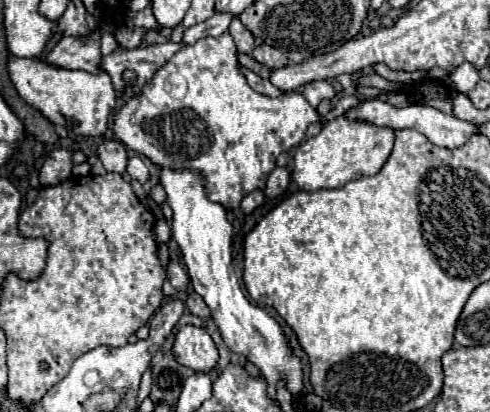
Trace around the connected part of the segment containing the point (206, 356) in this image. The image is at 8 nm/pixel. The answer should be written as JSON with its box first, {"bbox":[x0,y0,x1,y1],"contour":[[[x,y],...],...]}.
{"bbox":[173,326,219,372],"contour":[[[183,326],[173,342],[175,360],[195,372],[209,372],[215,368],[219,354],[211,336],[197,326]]]}

